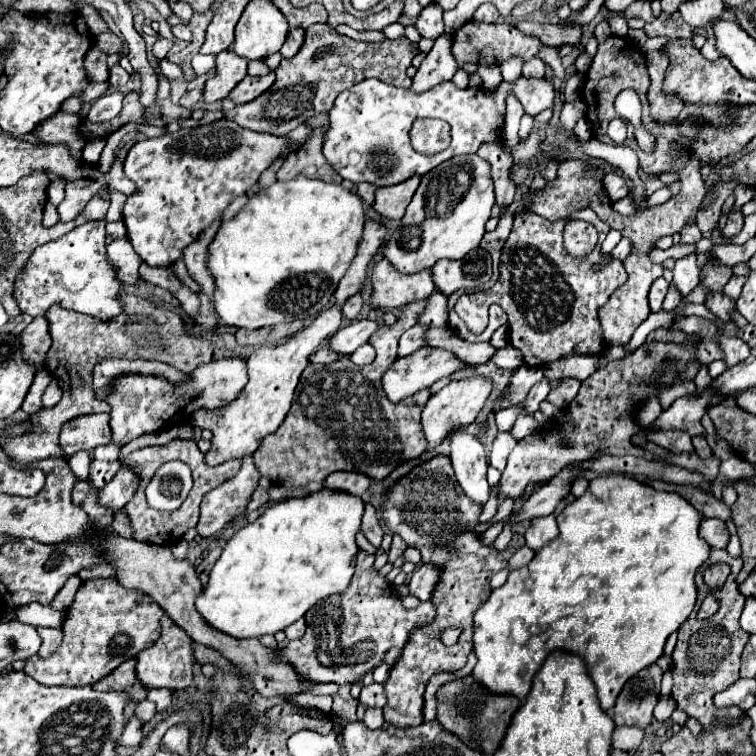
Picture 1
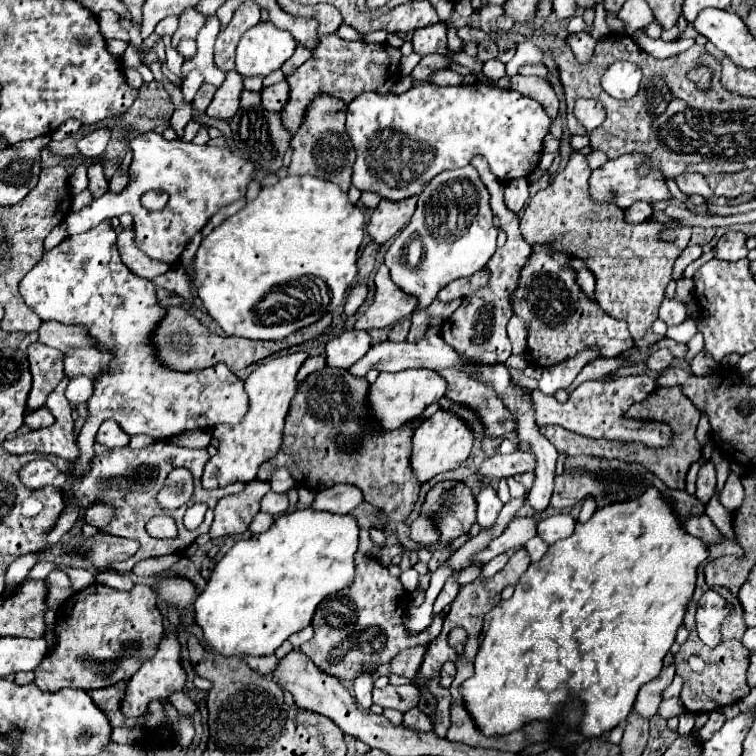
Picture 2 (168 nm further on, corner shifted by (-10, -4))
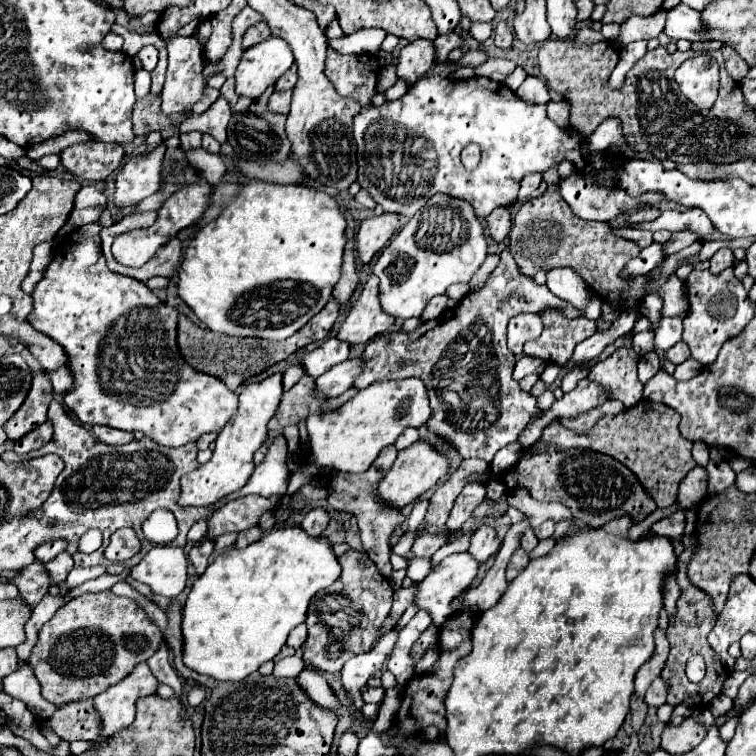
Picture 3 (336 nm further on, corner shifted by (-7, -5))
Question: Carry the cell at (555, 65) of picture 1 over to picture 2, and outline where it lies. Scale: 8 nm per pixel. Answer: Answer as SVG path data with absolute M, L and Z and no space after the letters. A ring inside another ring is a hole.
M532 41L520 43L516 49L516 55L506 63L506 75L516 75L518 69L526 63L542 63L544 59L544 51L540 51Z

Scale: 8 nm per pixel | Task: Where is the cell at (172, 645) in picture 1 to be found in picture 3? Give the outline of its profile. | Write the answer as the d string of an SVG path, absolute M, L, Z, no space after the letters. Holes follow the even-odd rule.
M141 662L135 670L125 676L119 684L109 686L109 690L97 694L93 704L101 718L101 736L109 738L115 732L129 728L135 720L135 702L141 696L155 694L157 678L151 674L149 666Z

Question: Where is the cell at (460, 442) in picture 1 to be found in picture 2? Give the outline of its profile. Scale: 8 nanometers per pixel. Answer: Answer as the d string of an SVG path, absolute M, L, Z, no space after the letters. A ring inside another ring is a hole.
M480 481L480 491L476 495L476 505L478 505L478 525L482 529L492 527L500 509L502 509L502 501L498 499L496 489L490 483Z

